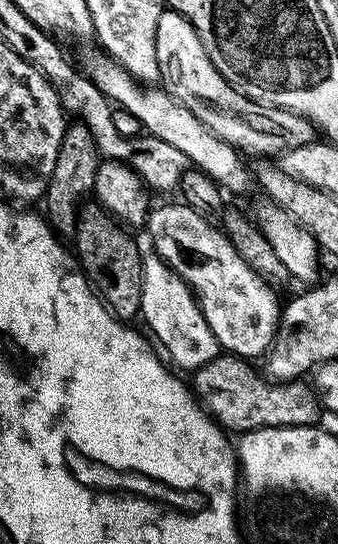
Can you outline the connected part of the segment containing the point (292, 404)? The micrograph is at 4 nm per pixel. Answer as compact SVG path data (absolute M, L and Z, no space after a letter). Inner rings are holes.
M223 352L217 355L213 360L207 362L207 364L203 365L203 367L194 371L191 376L191 388L194 394L198 397L198 399L202 402L202 405L205 407L206 411L212 416L213 420L217 422L217 424L223 427L226 431L230 433L235 432L235 434L242 434L249 430L257 430L260 427L291 427L291 426L310 426L316 425L318 423L319 412L321 413L321 405L320 401L314 392L313 388L308 384L304 383L301 380L294 380L291 382L284 383L275 383L271 380L266 380L266 377L258 370L258 372L252 367L254 366L250 361L246 359L242 359L237 355L232 355L228 352Z

